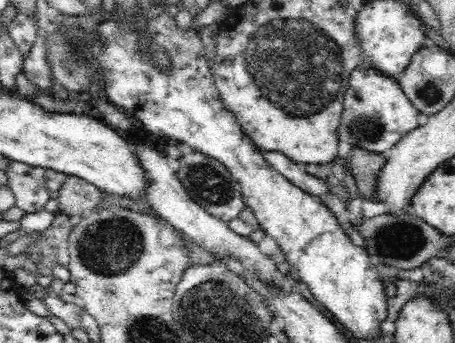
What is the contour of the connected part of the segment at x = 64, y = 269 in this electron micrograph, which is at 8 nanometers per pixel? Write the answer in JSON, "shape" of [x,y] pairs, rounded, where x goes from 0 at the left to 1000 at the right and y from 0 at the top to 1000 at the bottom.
{"shape":[[[138,618],[121,621],[116,653],[57,729],[64,758],[77,770],[99,767],[112,781],[114,805],[138,822],[154,819],[149,694],[163,653],[152,627]]]}

